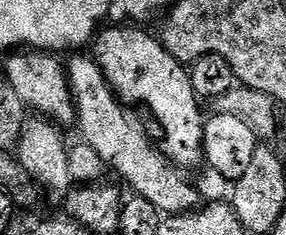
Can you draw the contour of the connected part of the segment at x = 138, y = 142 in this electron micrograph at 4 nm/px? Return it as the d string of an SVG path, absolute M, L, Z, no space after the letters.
M86 54L73 55L66 64L72 97L76 103L76 124L84 135L81 136L83 143L93 147L104 165L111 171L113 168L133 188L131 191L135 195L154 202L161 214L192 212L201 203L199 190L160 151L141 117L128 113L131 111L121 104L120 97L108 85L99 63L93 57L90 59L84 55Z

